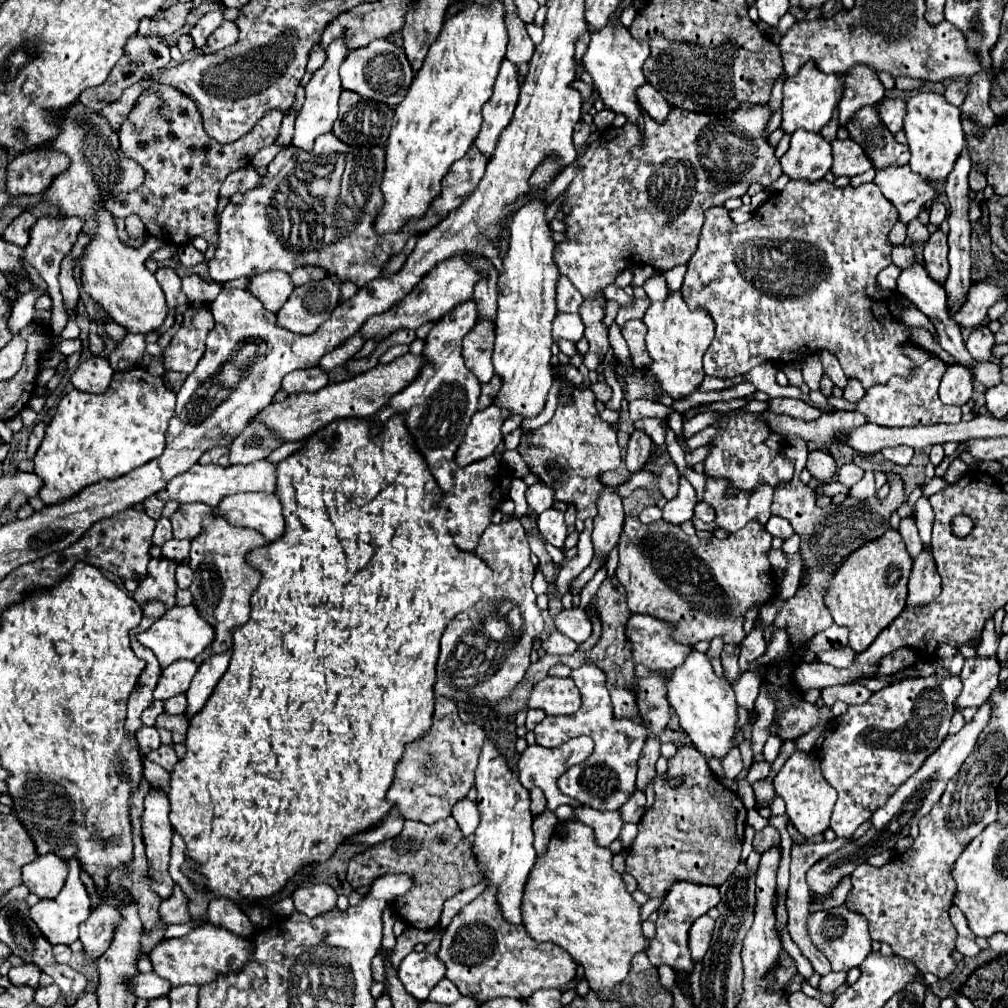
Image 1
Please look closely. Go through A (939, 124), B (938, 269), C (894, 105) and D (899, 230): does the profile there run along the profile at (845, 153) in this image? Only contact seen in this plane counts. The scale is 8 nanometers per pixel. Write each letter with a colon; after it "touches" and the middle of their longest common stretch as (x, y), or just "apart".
A: apart
B: apart
C: apart
D: apart

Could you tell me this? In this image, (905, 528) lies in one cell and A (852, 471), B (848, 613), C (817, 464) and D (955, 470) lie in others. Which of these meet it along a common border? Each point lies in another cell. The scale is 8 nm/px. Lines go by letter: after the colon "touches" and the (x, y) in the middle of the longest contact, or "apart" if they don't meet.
A: apart
B: touches (904, 545)
C: apart
D: apart

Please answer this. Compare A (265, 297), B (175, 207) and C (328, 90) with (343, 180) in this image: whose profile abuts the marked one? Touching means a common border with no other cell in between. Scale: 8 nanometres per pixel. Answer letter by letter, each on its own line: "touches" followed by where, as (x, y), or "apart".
A: touches (269, 271)
B: touches (217, 233)
C: touches (313, 142)

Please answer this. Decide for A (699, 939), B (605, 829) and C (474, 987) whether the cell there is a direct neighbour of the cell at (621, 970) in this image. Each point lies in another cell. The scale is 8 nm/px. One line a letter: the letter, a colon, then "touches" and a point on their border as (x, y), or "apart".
A: apart
B: touches (592, 830)
C: touches (549, 941)

